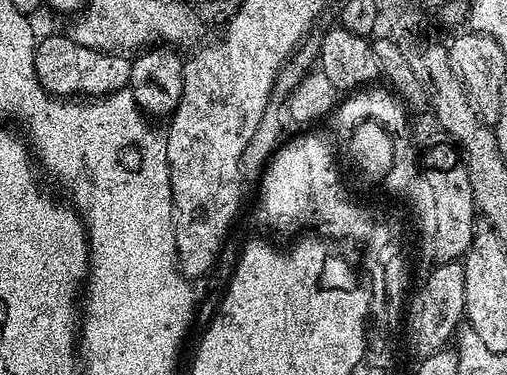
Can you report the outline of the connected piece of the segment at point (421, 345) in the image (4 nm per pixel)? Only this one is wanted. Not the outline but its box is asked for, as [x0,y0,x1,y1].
[403,261,465,358]

